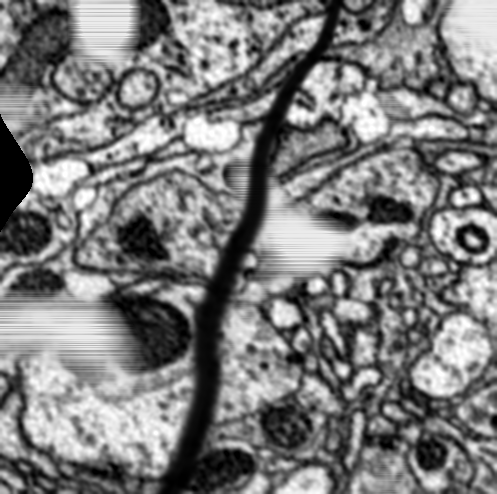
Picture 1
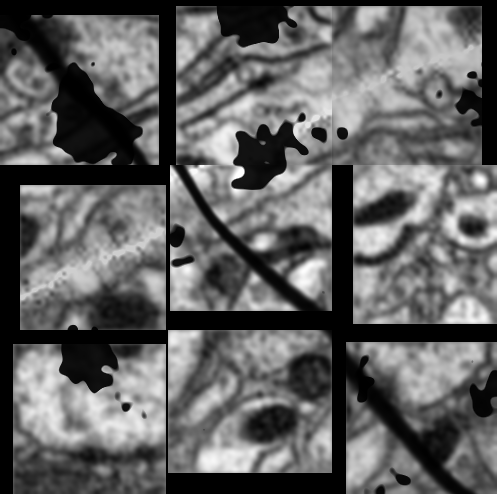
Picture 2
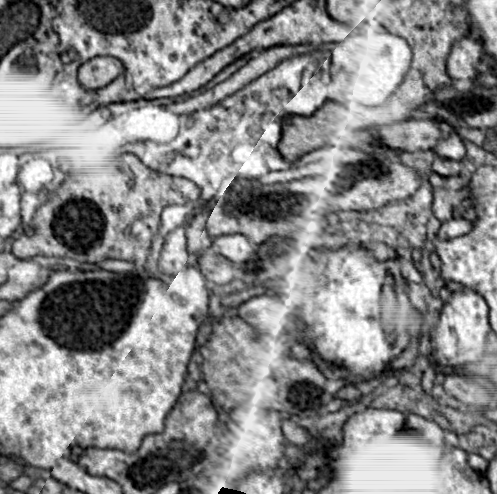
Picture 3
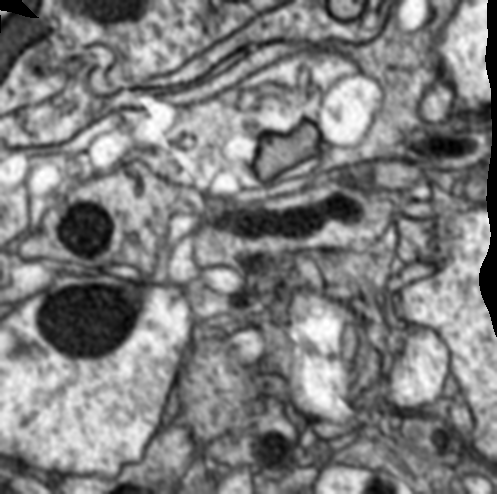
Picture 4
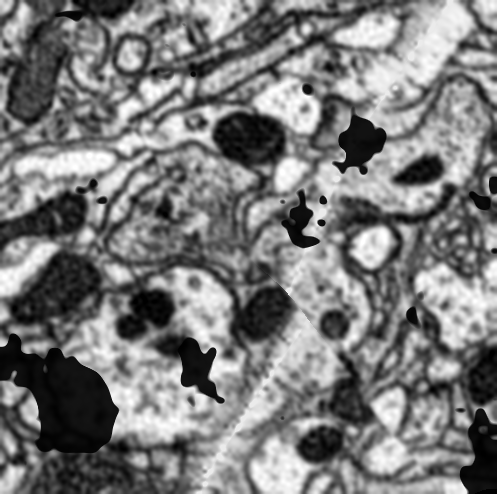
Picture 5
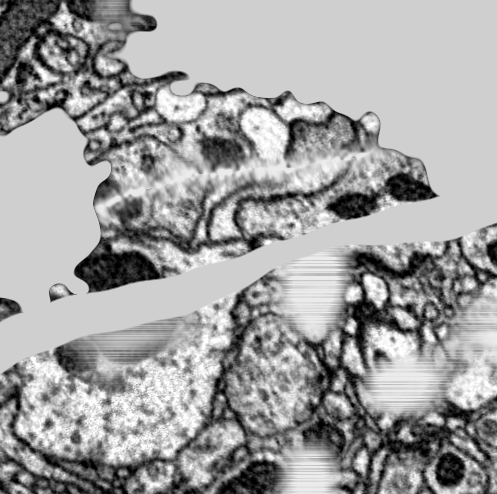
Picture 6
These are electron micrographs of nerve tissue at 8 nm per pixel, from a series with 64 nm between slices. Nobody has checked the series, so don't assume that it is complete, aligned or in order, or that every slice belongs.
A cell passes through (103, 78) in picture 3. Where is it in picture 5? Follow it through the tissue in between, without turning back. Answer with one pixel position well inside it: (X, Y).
(131, 54)

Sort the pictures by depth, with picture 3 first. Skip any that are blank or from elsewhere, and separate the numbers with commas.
3, 4, 6, 1, 2, 5

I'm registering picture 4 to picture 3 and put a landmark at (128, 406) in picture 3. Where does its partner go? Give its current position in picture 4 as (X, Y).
(108, 435)

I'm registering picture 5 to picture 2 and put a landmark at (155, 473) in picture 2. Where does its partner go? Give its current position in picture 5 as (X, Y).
(191, 470)

